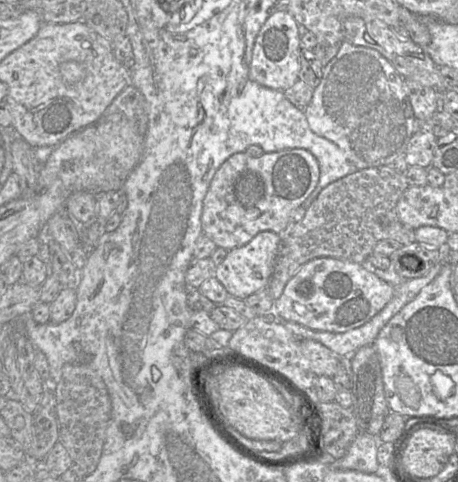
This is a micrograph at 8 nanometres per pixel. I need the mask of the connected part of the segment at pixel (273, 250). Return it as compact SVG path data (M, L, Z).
M270 231L258 233L246 245L229 250L225 259L215 269L214 277L224 286L229 296L240 300L267 288L270 281L281 239Z

